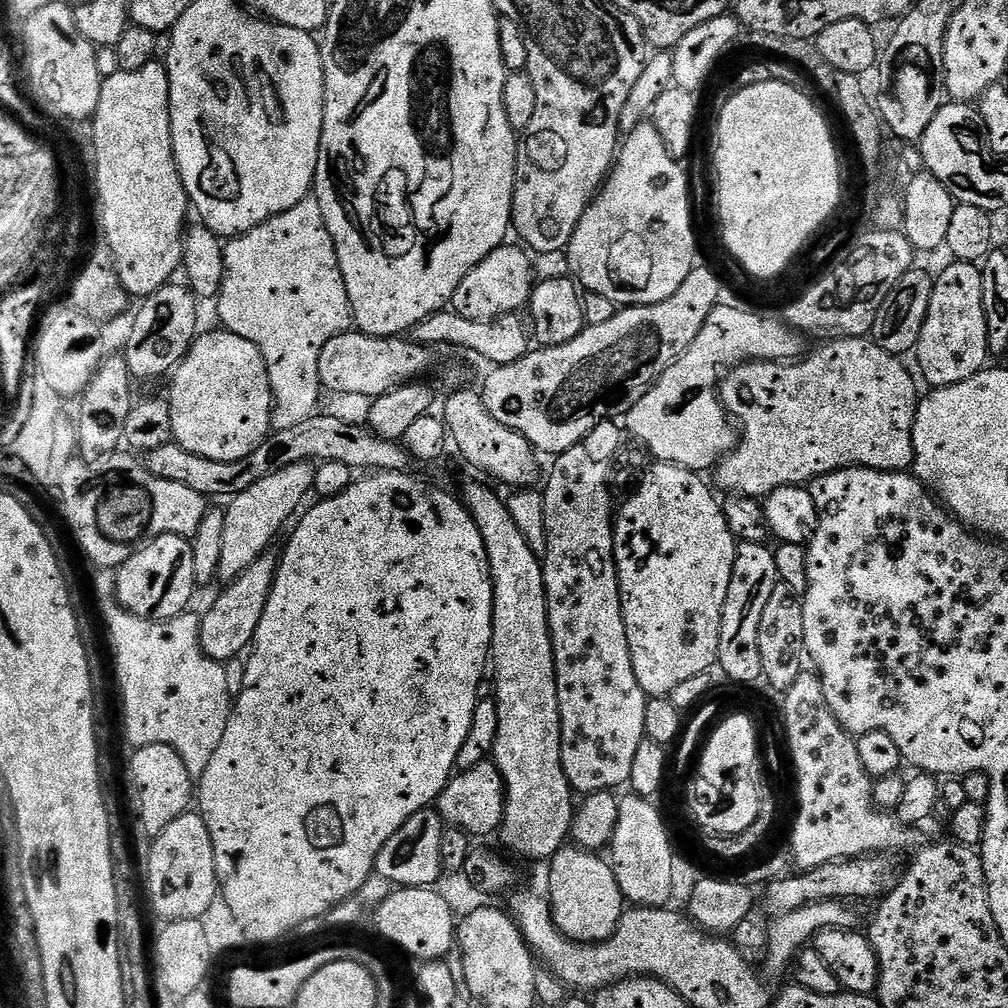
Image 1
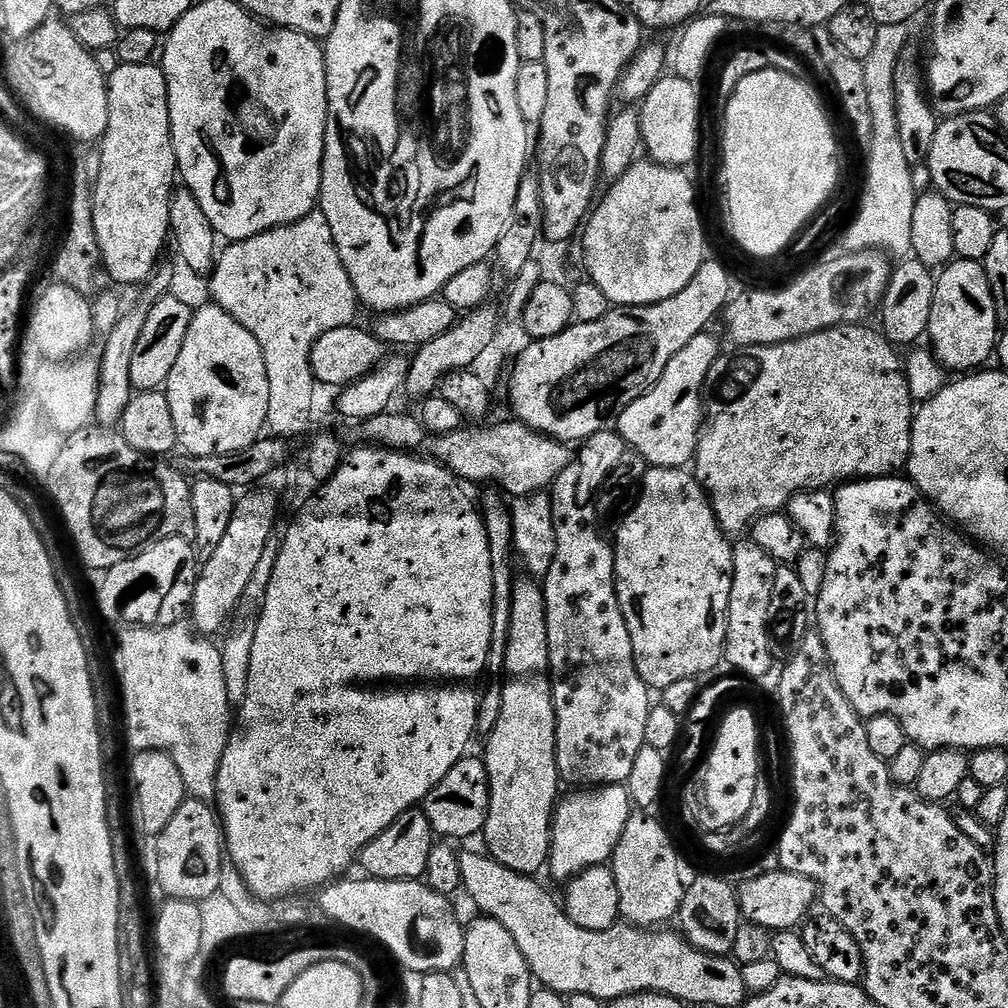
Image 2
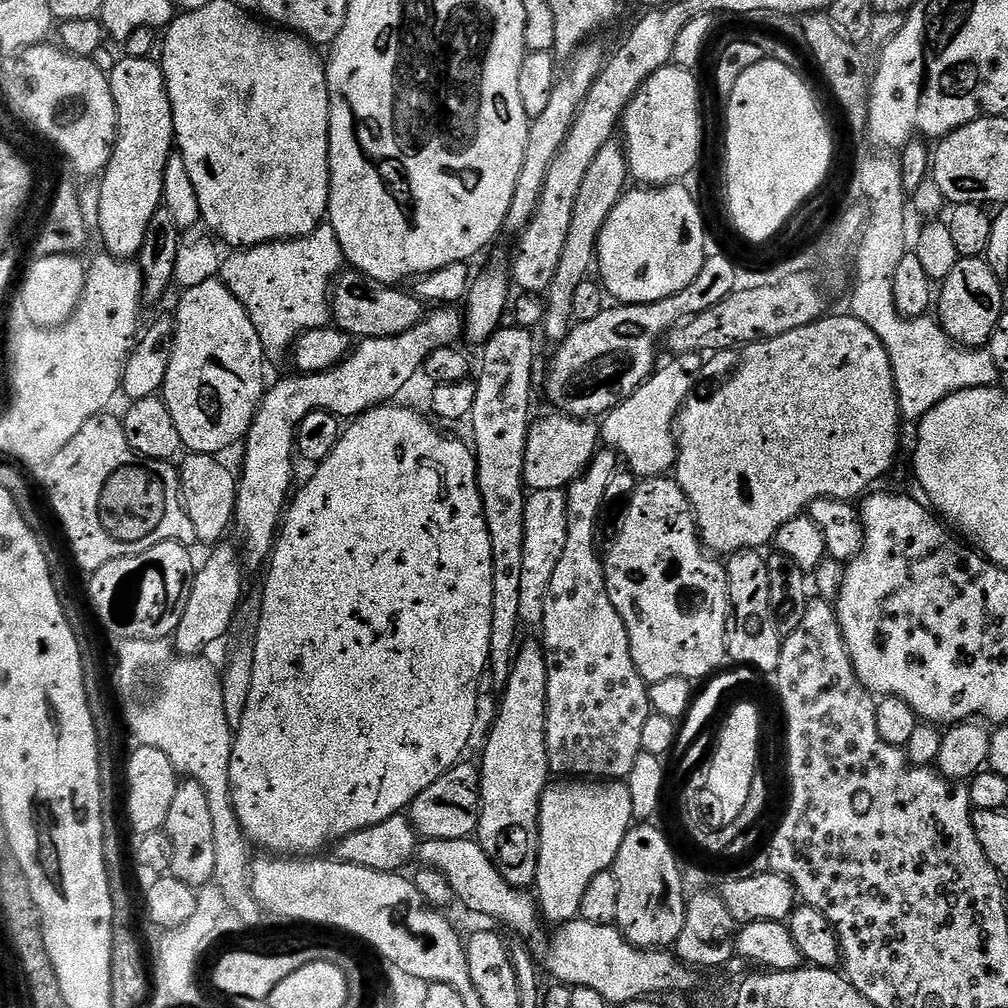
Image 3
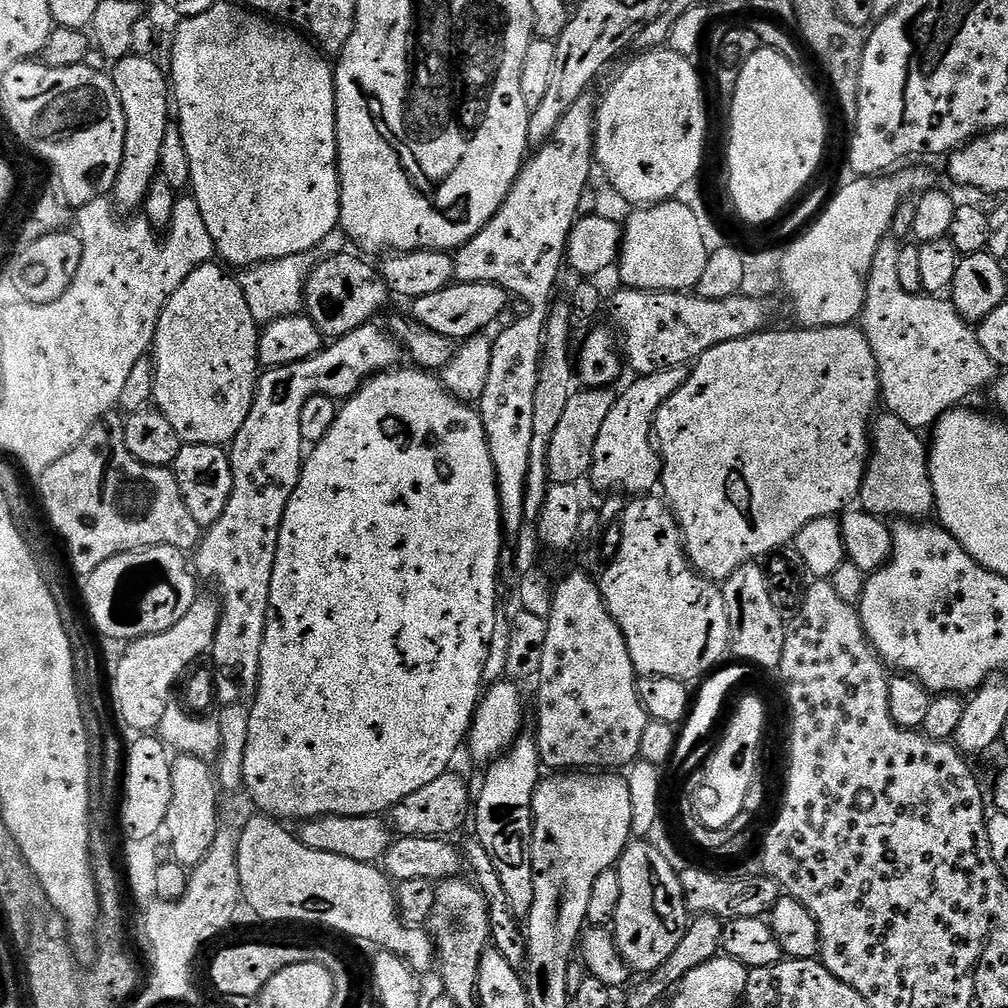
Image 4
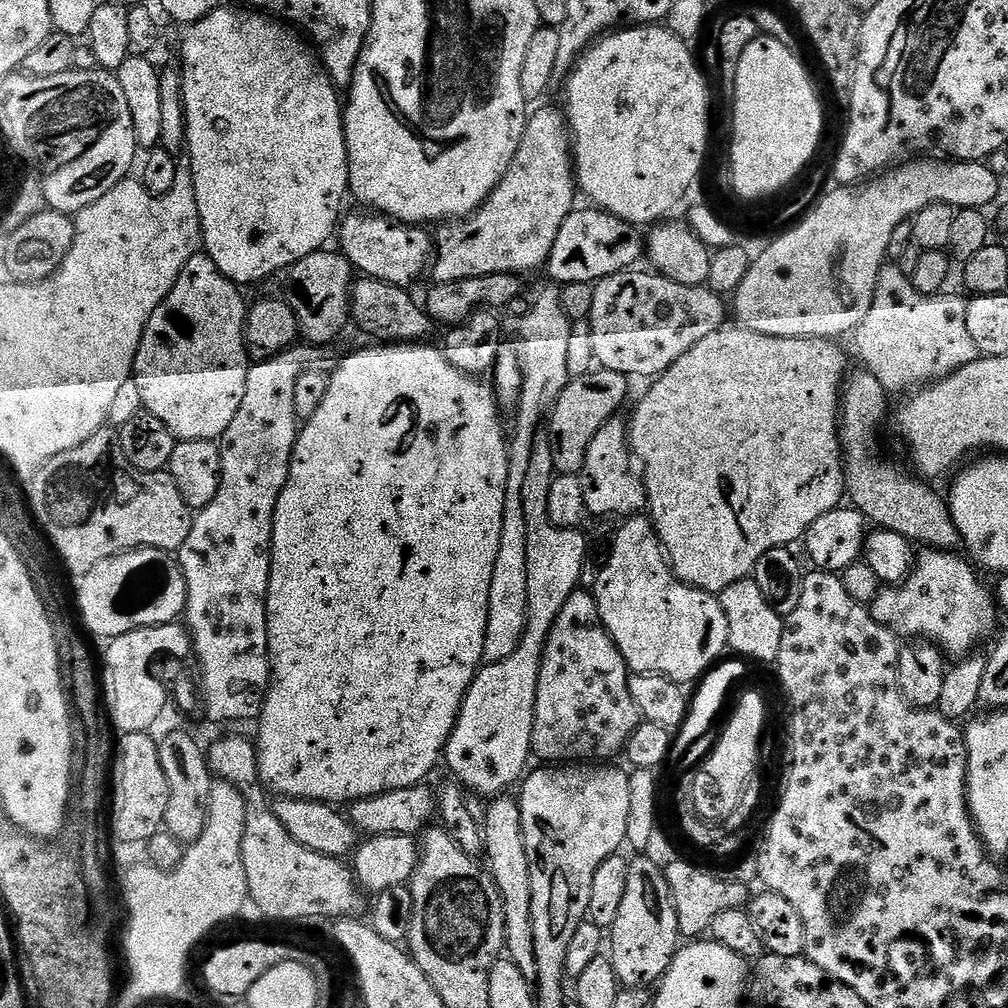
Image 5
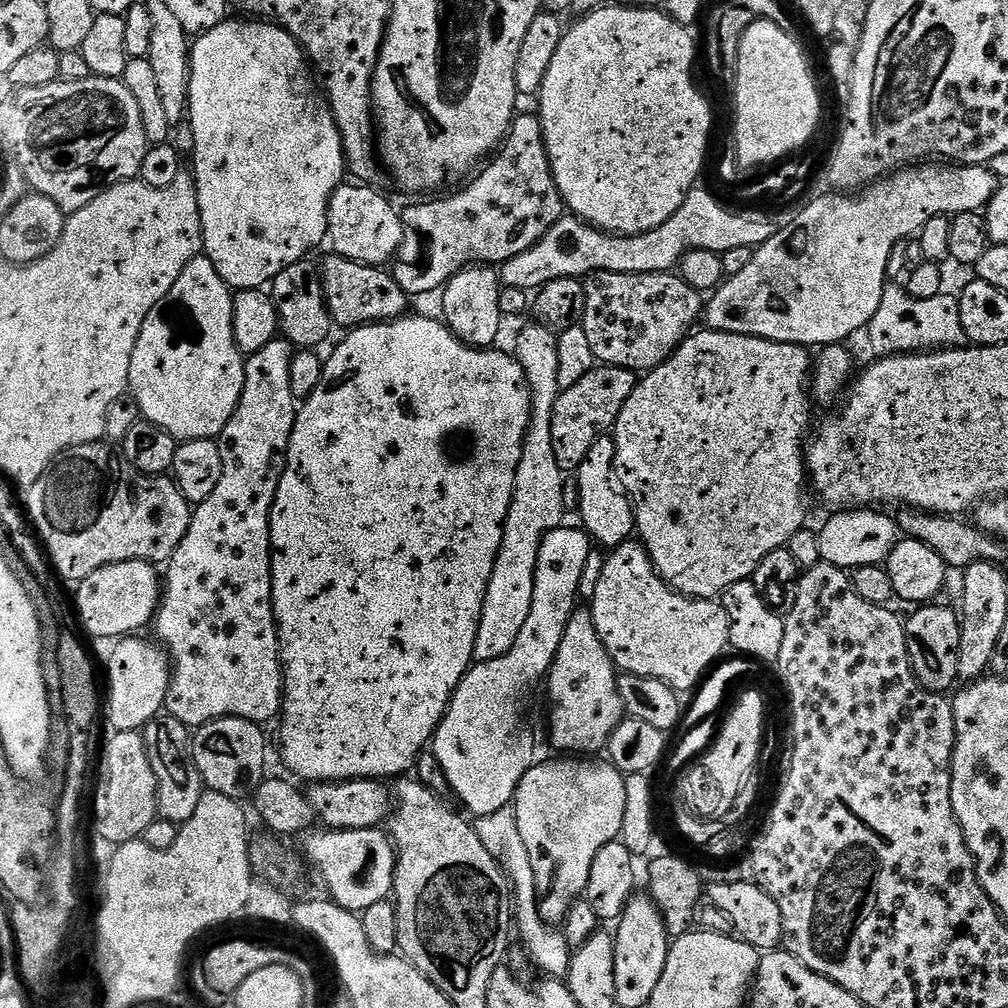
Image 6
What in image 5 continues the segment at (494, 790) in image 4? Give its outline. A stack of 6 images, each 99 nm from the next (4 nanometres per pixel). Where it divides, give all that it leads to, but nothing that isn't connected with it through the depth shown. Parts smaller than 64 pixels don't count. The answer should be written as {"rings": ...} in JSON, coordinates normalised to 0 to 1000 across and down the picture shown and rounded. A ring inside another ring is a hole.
{"rings":[[[507,789],[489,793],[480,806],[478,824],[482,857],[494,879],[500,900],[500,938],[502,948],[525,974],[531,973],[534,954],[530,950],[530,919],[528,918],[528,880],[526,859],[522,851],[522,835],[518,823],[516,800]]]}

